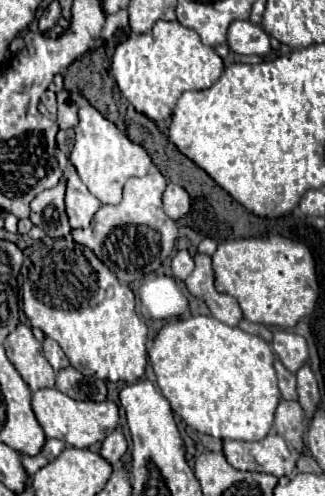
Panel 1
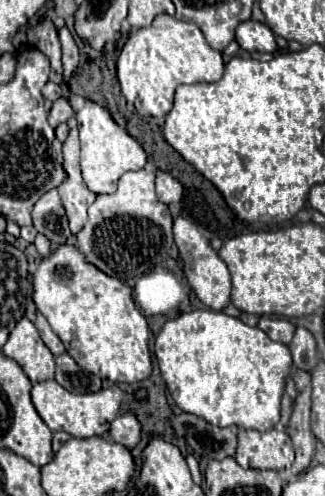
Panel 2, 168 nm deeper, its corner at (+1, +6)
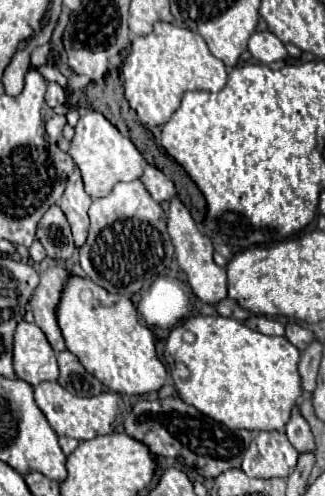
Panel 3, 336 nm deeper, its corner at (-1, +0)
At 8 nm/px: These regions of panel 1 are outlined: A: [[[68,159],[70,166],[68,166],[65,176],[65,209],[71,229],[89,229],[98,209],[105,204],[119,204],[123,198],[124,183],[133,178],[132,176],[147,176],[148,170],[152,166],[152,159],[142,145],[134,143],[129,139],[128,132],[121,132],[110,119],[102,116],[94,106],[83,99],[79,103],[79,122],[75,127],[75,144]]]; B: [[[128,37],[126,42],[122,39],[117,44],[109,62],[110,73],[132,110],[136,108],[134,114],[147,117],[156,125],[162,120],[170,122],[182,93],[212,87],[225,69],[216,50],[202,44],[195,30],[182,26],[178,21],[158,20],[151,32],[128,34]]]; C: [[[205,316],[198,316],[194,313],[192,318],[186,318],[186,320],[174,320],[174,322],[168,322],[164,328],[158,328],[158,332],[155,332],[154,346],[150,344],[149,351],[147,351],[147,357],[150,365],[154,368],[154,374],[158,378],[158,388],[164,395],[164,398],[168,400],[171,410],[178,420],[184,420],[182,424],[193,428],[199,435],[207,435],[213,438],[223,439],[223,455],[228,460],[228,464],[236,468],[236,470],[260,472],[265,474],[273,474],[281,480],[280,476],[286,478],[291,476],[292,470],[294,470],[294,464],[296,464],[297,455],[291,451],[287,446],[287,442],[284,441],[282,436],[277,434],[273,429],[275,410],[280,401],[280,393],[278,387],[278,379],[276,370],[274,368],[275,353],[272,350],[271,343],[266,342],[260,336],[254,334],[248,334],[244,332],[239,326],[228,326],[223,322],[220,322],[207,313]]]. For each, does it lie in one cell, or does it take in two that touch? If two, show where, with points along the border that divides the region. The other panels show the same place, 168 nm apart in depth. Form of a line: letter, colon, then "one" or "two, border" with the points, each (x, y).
A: two, border (70, 166), (74, 168), (84, 185), (103, 204)
B: one
C: two, border (273, 430), (262, 439), (255, 441), (231, 438), (226, 438), (223, 441)

